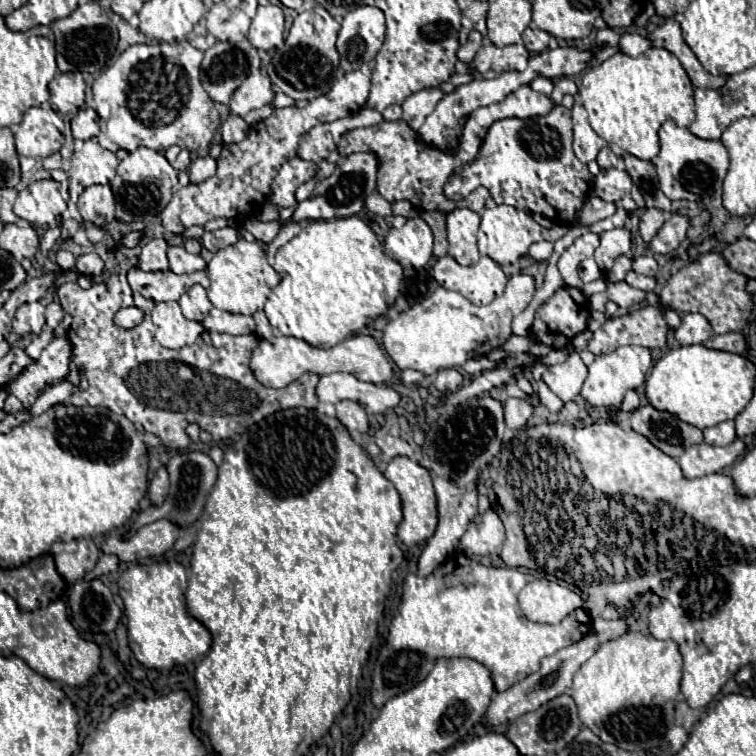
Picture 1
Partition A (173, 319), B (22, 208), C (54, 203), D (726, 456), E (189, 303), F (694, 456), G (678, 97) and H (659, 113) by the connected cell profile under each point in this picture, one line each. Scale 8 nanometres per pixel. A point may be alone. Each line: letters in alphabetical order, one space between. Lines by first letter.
A
B C
D F
E
G H

